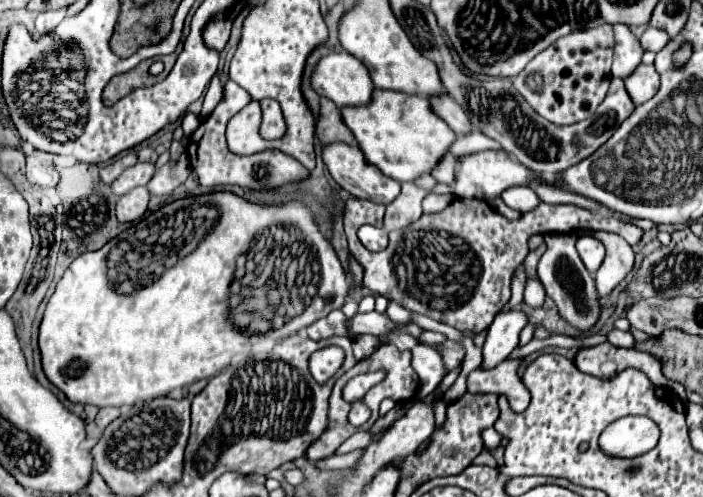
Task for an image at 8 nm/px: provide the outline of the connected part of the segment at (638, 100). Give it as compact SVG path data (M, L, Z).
M640 63L628 77L624 77L624 83L634 105L642 105L656 95L656 89L660 87L660 75L656 73L654 65Z

